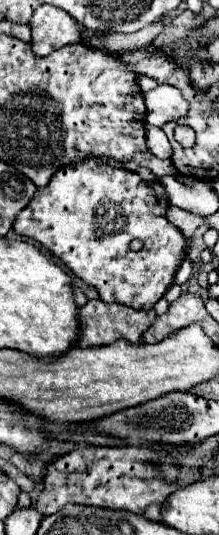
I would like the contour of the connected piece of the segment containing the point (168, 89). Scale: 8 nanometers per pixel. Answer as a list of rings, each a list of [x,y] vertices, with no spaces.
[[[167,83],[157,85],[149,93],[143,93],[143,97],[145,97],[145,107],[147,107],[145,121],[155,127],[161,127],[169,121],[177,121],[189,110],[189,105],[180,90]]]

